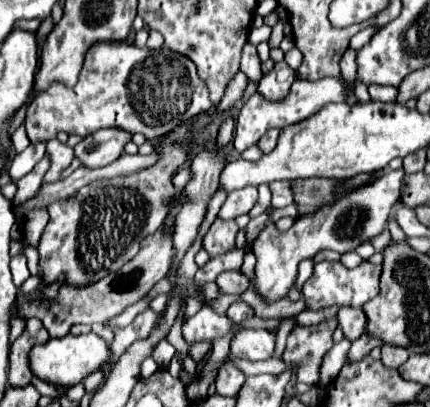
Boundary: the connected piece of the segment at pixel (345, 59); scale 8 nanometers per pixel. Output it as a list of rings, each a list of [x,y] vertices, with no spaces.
[[[348,49],[341,58],[340,69],[344,79],[351,83],[356,78],[357,63],[356,63],[357,51]]]

